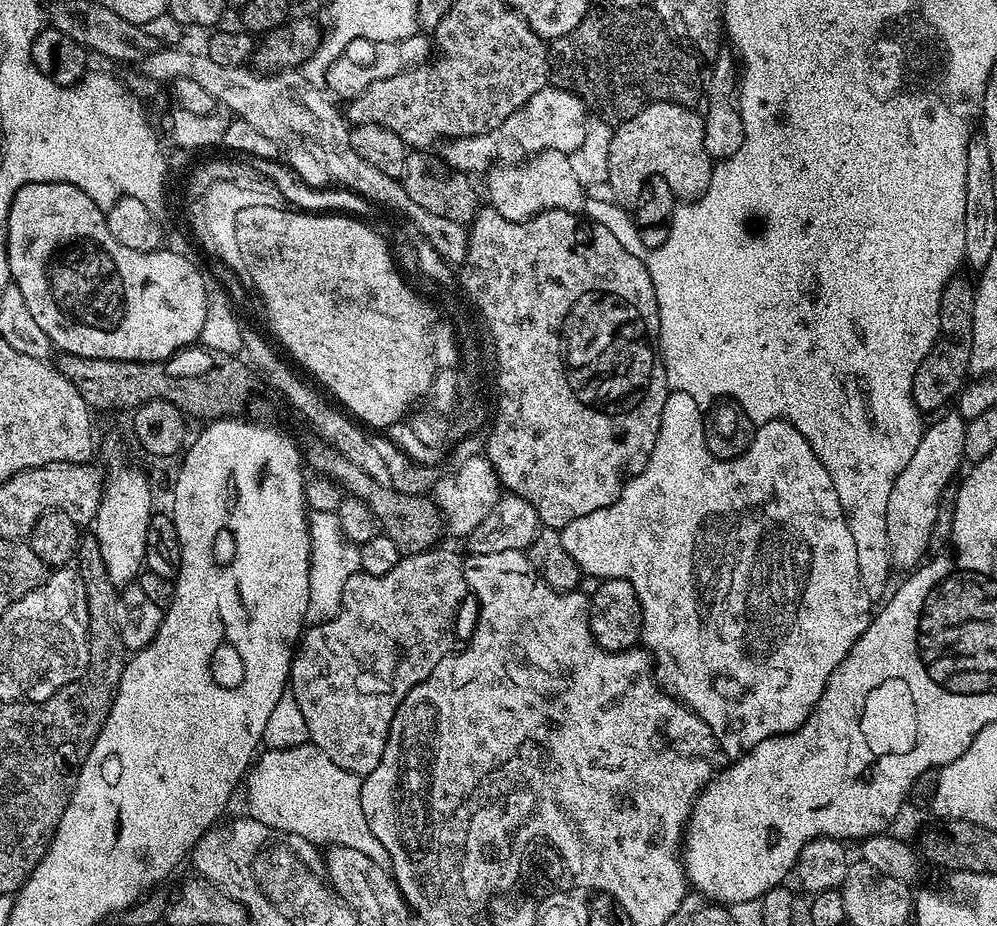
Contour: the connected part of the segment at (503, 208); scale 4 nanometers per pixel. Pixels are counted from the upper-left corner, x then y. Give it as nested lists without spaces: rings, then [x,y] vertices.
[[[541,152],[529,160],[532,161],[525,168],[519,168],[516,164],[504,164],[501,168],[493,167],[487,173],[488,196],[492,199],[489,201],[491,207],[502,214],[502,218],[529,220],[539,212],[549,212],[555,208],[577,214],[585,211],[586,190],[570,167],[567,152]]]

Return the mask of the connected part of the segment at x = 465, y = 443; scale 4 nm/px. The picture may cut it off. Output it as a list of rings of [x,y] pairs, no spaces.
[[[473,435],[455,443],[450,452],[452,469],[445,476],[440,474],[435,477],[435,485],[430,492],[444,518],[447,535],[468,537],[474,526],[478,526],[478,522],[486,518],[486,514],[500,501],[502,495],[500,479],[497,478],[492,463],[488,460],[481,441],[479,444],[478,440]]]

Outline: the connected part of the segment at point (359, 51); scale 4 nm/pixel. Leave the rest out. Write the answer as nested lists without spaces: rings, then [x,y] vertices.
[[[424,34],[394,42],[355,40],[330,66],[330,70],[324,75],[324,84],[333,97],[341,96],[341,101],[350,101],[363,94],[374,82],[394,78],[398,74],[408,72],[411,68],[419,68],[420,65],[429,63],[428,46],[430,50],[429,37]]]

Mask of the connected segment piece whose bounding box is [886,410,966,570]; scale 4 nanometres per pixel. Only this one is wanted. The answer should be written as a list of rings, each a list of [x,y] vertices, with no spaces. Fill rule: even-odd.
[[[959,411],[947,412],[937,415],[933,419],[937,420],[933,424],[931,421],[925,427],[922,438],[918,442],[918,450],[914,450],[910,462],[906,462],[902,474],[894,478],[890,499],[886,501],[886,538],[893,569],[915,570],[925,563],[929,555],[930,530],[934,530],[934,522],[938,518],[940,499],[944,489],[957,479],[956,471],[959,470],[960,464],[965,463],[964,426],[966,421]]]

